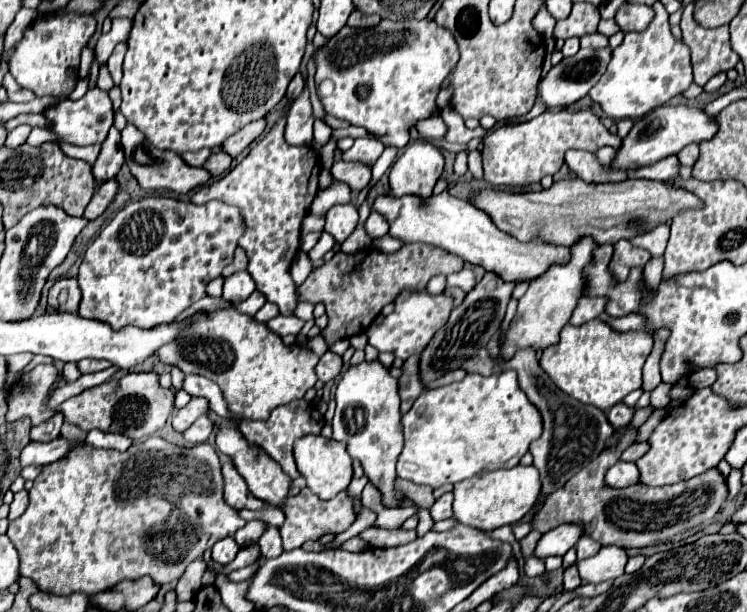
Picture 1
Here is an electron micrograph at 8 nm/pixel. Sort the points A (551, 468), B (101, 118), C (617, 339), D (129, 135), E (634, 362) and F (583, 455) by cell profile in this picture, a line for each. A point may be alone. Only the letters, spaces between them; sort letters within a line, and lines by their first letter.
A F
B
C E
D

